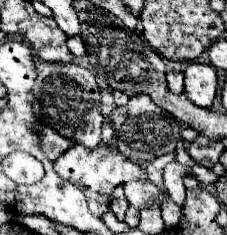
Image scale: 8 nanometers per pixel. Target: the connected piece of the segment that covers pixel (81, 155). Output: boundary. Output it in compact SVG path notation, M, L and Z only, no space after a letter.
M74 144L68 152L64 152L54 162L54 168L64 180L76 184L84 192L90 212L98 218L102 218L110 210L110 194L116 186L120 186L128 180L144 180L144 170L140 168L138 162L126 158L124 154L120 154L118 150L114 150L112 146L106 146L106 144L100 144L92 150L84 148L82 144Z

